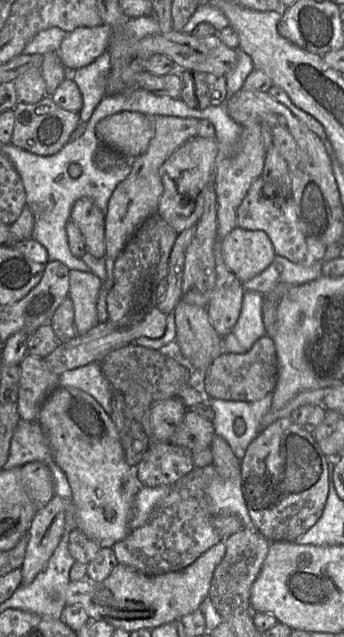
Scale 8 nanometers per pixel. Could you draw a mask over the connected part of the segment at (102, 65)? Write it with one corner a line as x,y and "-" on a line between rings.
108,48
87,66
70,71
70,77
78,85
83,105
78,112
81,122
87,122
98,103
107,93
108,77
111,69

